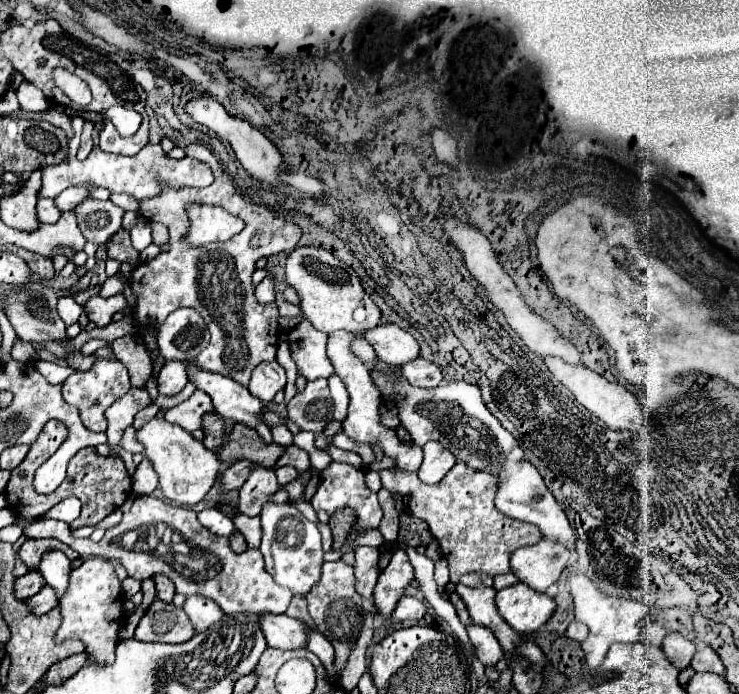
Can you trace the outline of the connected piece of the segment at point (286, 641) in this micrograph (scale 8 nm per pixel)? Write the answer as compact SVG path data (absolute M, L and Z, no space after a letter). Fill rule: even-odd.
M262 614L260 624L268 646L282 648L282 650L298 650L306 648L306 632L308 626L296 618L286 614Z

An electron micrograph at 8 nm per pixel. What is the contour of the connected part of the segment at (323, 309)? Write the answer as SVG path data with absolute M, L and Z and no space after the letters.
M304 246L296 248L286 260L286 282L296 288L302 300L302 312L316 330L332 334L334 330L346 330L352 334L364 334L380 324L380 310L364 292L354 270L340 262L330 250Z

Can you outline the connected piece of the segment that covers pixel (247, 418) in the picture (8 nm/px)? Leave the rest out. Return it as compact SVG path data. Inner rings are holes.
M194 360L186 362L186 370L188 380L212 398L214 408L222 418L234 418L236 422L242 422L250 428L254 428L260 422L266 422L268 426L284 422L274 412L264 412L264 404L258 398L254 398L246 386L234 382L232 378L202 370L196 366Z

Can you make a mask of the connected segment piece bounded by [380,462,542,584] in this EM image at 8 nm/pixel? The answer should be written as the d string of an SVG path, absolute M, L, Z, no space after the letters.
M458 462L442 482L430 486L420 482L420 478L412 472L404 472L400 468L390 468L380 472L382 488L402 494L412 516L424 520L430 526L432 536L442 544L442 556L448 560L450 580L456 584L462 574L482 570L490 576L510 572L510 556L520 546L536 544L542 534L538 526L526 524L522 520L514 520L502 514L494 506L494 496L498 490L498 478L488 472L470 470L464 462Z

